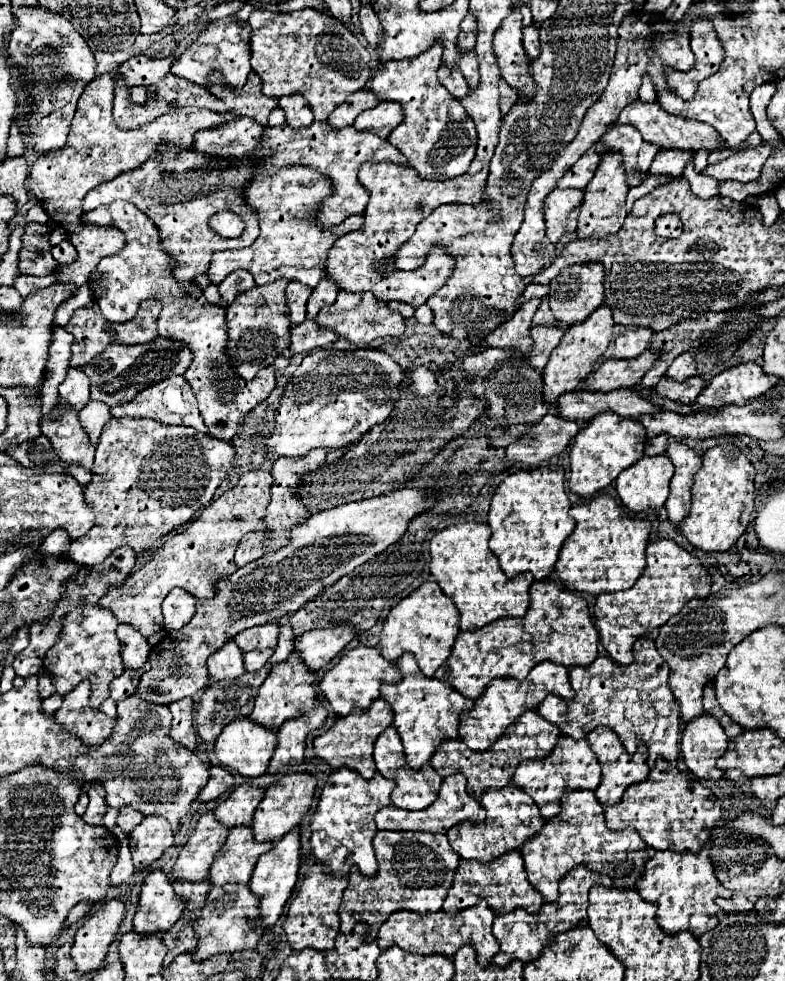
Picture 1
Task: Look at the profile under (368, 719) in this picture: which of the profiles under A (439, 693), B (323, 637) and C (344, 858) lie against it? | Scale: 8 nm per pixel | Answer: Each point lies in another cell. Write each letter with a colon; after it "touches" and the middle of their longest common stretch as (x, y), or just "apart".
A: touches (390, 707)
B: apart
C: touches (357, 772)

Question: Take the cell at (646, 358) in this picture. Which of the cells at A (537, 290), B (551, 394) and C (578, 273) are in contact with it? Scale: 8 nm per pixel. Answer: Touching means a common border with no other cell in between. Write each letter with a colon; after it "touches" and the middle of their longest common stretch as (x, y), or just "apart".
A: apart
B: touches (584, 378)
C: apart

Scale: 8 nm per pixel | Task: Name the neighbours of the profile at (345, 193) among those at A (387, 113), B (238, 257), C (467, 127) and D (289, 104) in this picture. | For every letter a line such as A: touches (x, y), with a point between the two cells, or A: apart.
A: touches (369, 131)
B: touches (325, 199)
C: touches (398, 150)
D: touches (301, 127)

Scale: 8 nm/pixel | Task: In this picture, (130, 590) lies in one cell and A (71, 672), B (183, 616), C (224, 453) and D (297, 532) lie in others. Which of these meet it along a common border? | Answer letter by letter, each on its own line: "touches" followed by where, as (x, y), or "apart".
A: touches (110, 612)
B: touches (166, 596)
C: touches (190, 520)
D: touches (215, 585)

